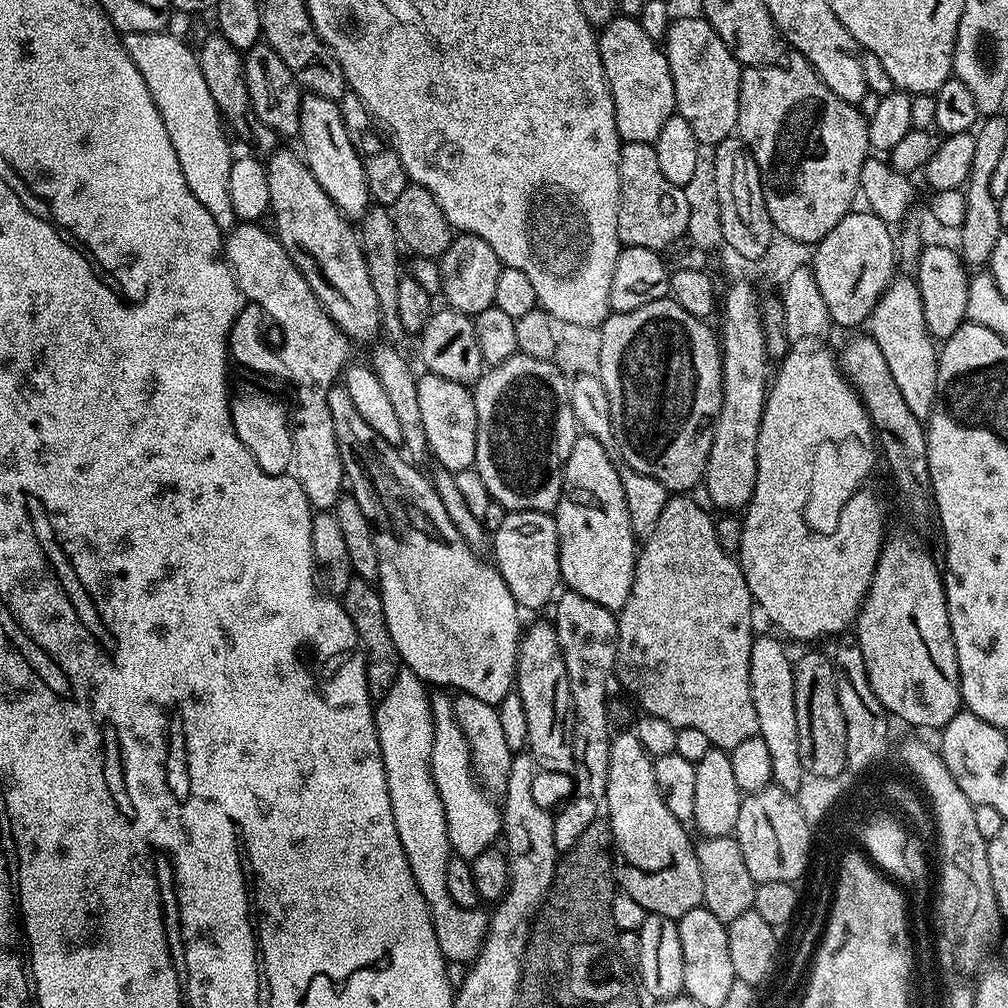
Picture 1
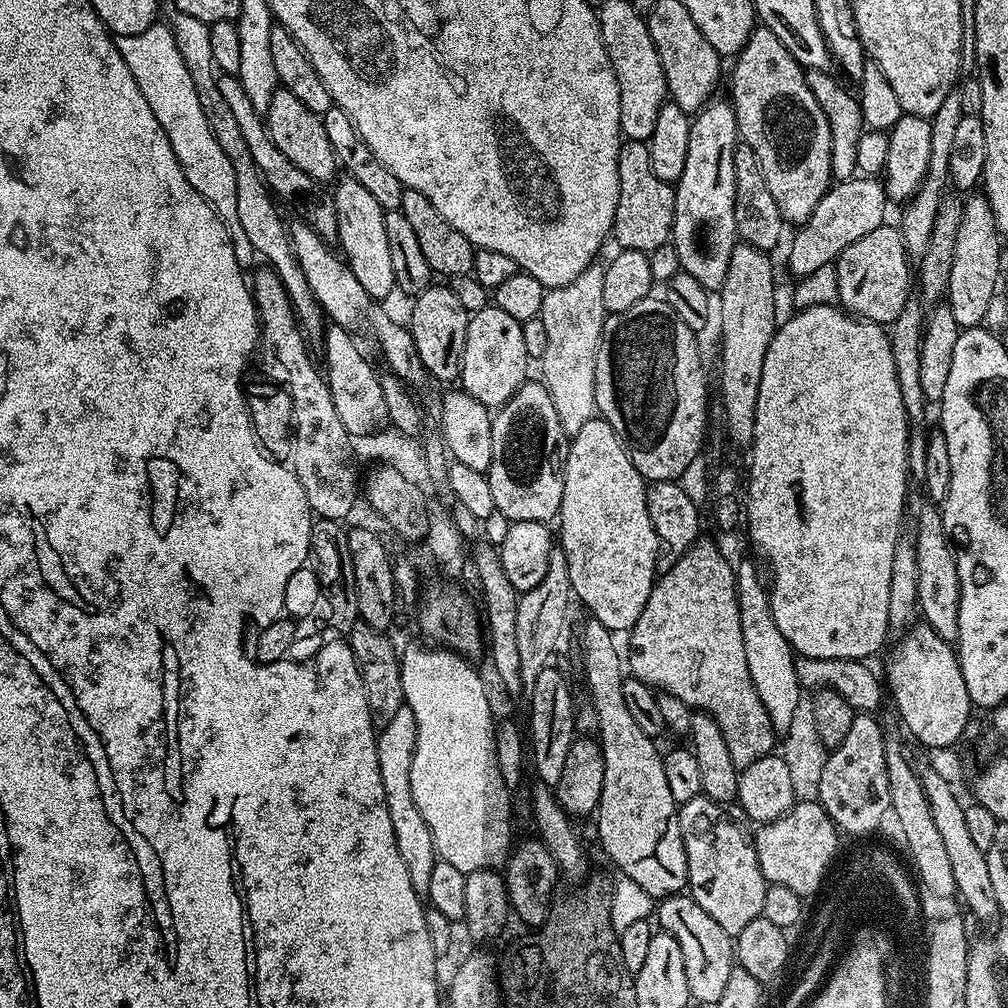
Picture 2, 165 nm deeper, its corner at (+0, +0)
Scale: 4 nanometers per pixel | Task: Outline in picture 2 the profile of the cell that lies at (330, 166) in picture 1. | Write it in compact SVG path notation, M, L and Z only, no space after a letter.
M341 175L335 184L336 188L331 189L331 194L334 198L334 210L338 214L336 240L340 244L339 251L354 278L358 278L362 290L366 290L366 294L370 294L373 300L384 302L391 292L397 291L394 266L390 262L390 246L386 243L386 210L378 206L377 200L353 176Z

